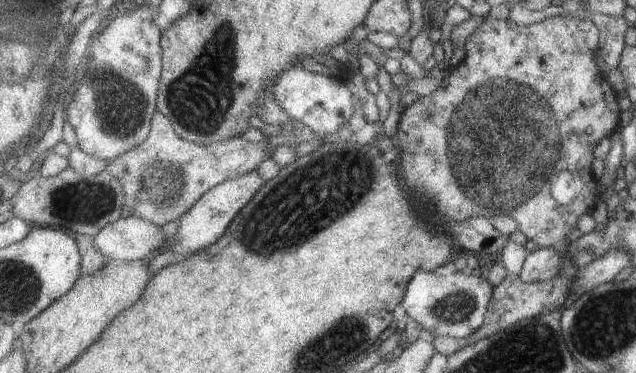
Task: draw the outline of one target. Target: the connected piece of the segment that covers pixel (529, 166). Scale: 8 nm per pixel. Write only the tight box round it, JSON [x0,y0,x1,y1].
[394,16,620,357]

